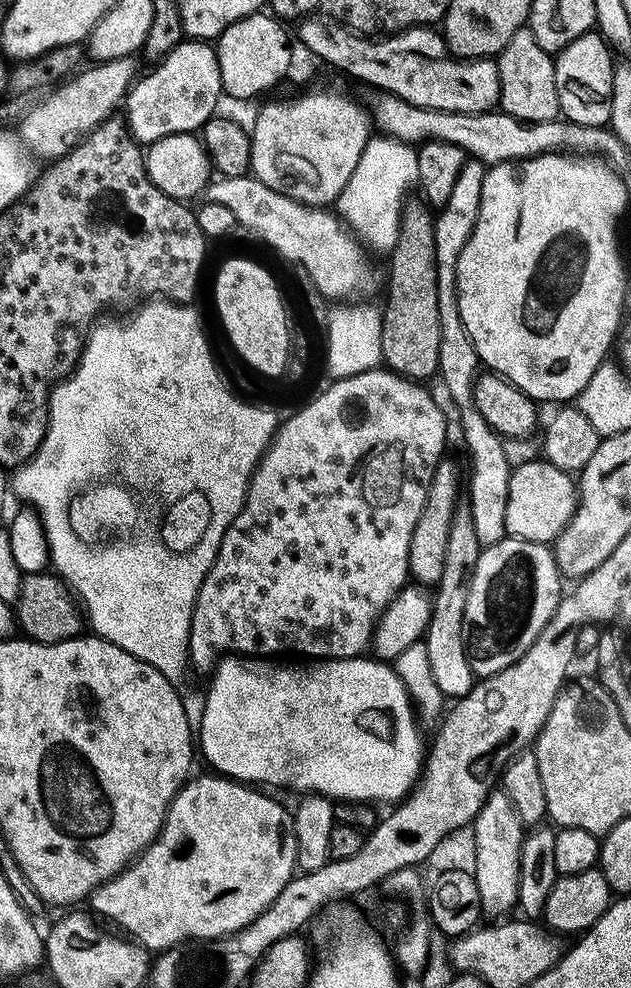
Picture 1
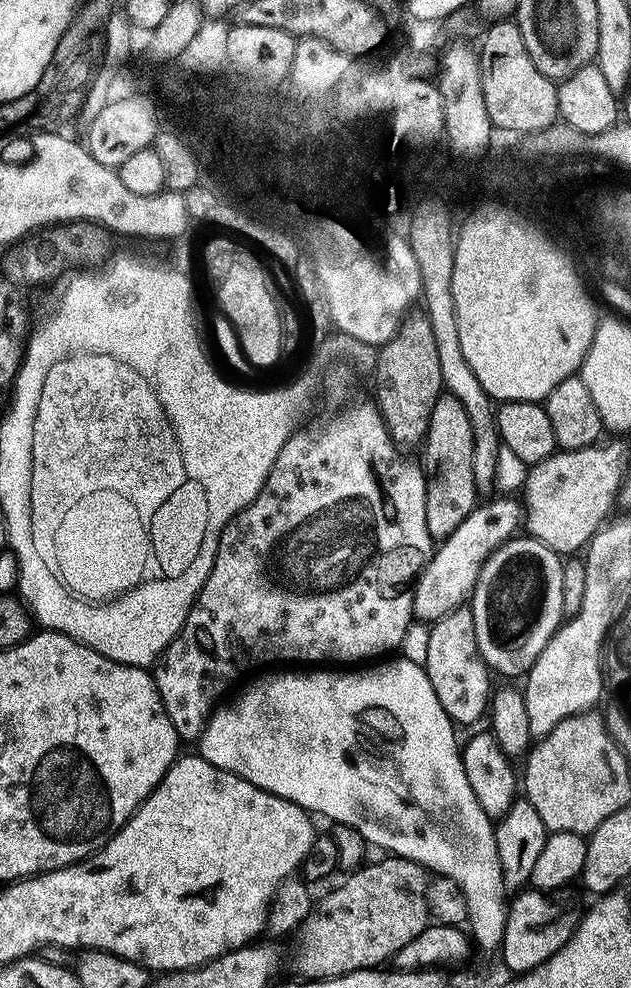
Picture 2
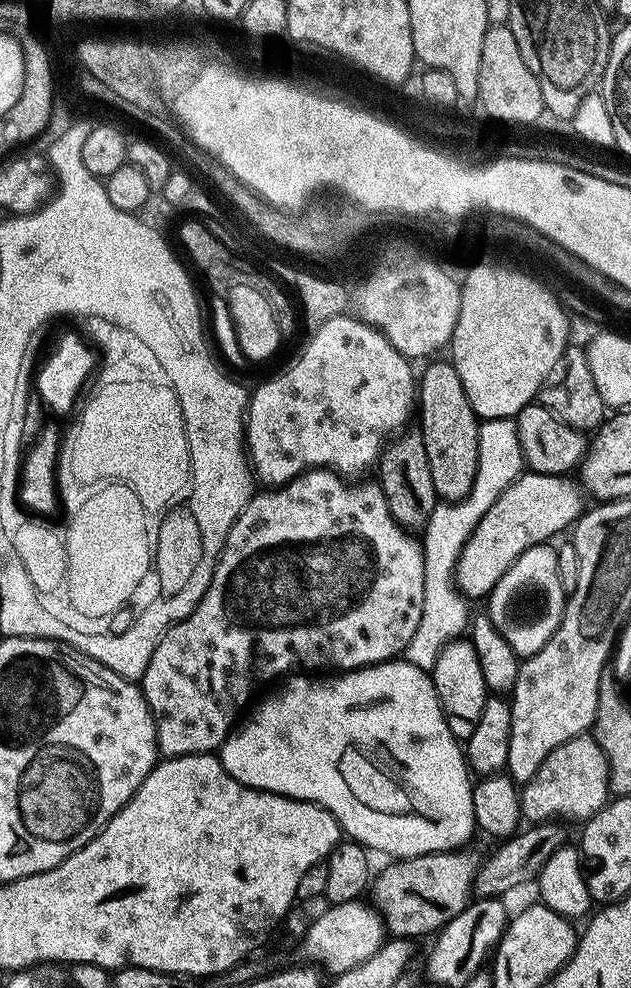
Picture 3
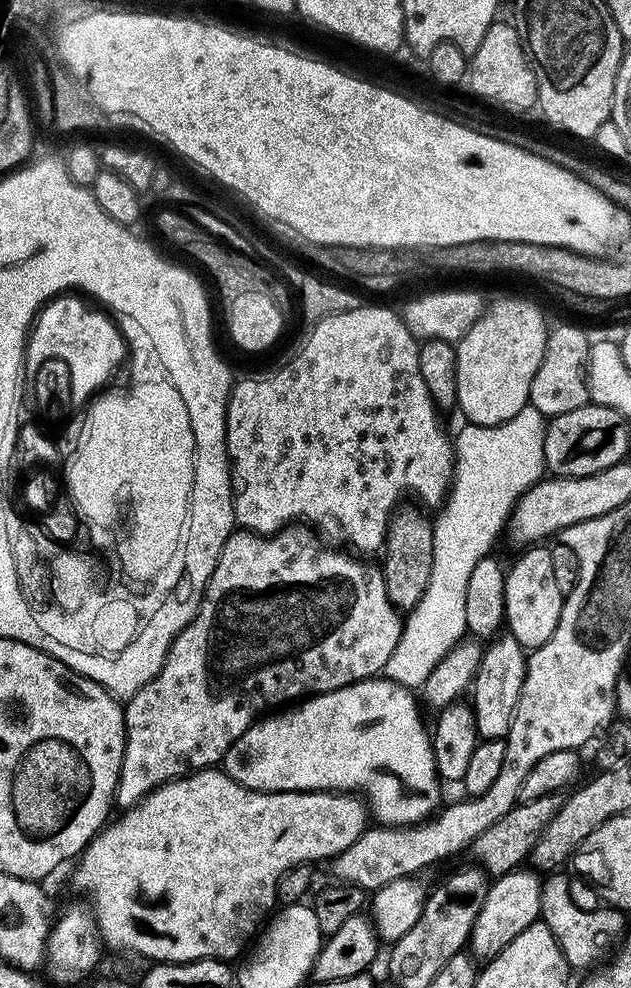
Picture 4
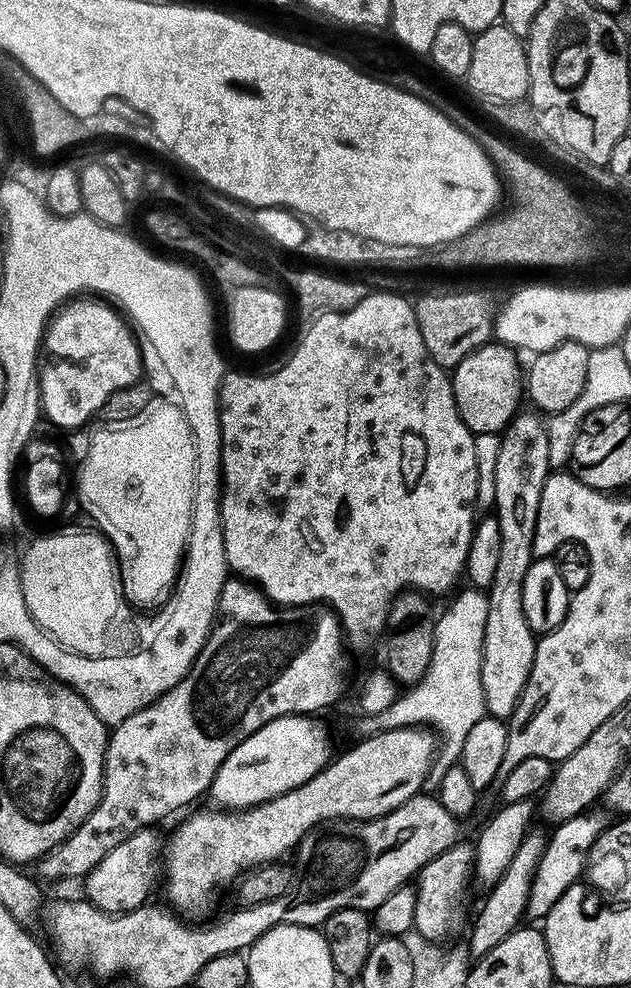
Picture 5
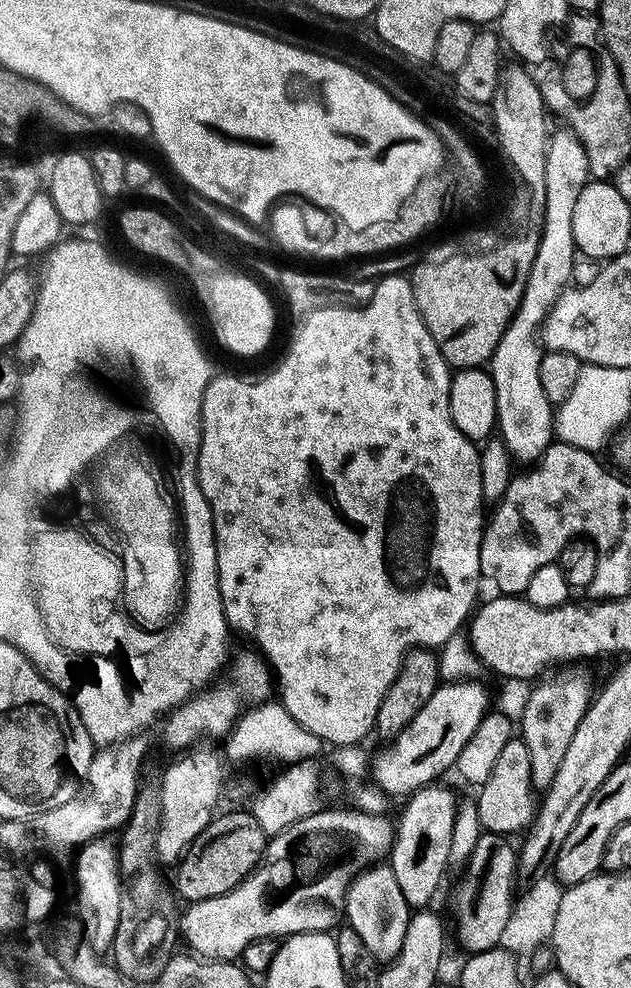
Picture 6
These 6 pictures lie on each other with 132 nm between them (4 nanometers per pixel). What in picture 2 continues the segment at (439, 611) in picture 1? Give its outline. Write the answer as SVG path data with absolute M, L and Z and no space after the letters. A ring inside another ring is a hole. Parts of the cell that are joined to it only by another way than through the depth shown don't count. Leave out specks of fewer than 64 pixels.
M462 605L429 627L427 660L424 665L434 692L453 723L470 724L487 711L492 693L490 670L481 658L471 607Z

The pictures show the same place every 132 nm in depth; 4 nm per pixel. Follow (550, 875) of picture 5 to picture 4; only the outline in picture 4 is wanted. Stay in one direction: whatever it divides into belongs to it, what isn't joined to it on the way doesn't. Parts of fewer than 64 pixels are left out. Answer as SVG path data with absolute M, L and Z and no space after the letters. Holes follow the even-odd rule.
M517 870L507 872L505 876L495 877L491 881L484 905L472 927L470 952L477 961L487 962L497 956L526 926L540 920L540 887L542 880L535 871Z

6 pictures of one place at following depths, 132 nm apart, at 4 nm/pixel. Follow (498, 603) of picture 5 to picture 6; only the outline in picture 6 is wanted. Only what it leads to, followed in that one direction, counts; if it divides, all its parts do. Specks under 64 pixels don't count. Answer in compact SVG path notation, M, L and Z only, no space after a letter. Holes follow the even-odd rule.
M561 126L557 132L555 129L547 141L544 154L544 233L540 236L534 266L530 266L528 285L524 288L520 305L516 307L516 313L506 326L490 361L498 436L504 440L513 461L517 465L524 464L520 466L535 465L540 455L554 443L554 405L546 398L546 390L542 390L542 381L538 378L542 355L541 336L544 319L556 305L556 299L569 287L568 279L578 259L571 218L574 217L578 194L582 193L589 180L588 159L582 142L567 126Z

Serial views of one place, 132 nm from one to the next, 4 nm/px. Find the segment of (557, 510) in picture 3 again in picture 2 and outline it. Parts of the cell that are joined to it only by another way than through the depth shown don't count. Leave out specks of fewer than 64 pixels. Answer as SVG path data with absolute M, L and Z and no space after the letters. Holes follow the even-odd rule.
M489 499L489 504L477 503L476 509L450 534L450 538L439 541L438 547L433 551L428 564L420 571L416 578L416 586L412 593L412 615L420 622L435 622L444 615L455 611L456 608L465 605L476 588L476 579L480 577L482 566L487 562L495 551L498 551L503 544L513 539L522 528L522 504L516 500L494 500Z

